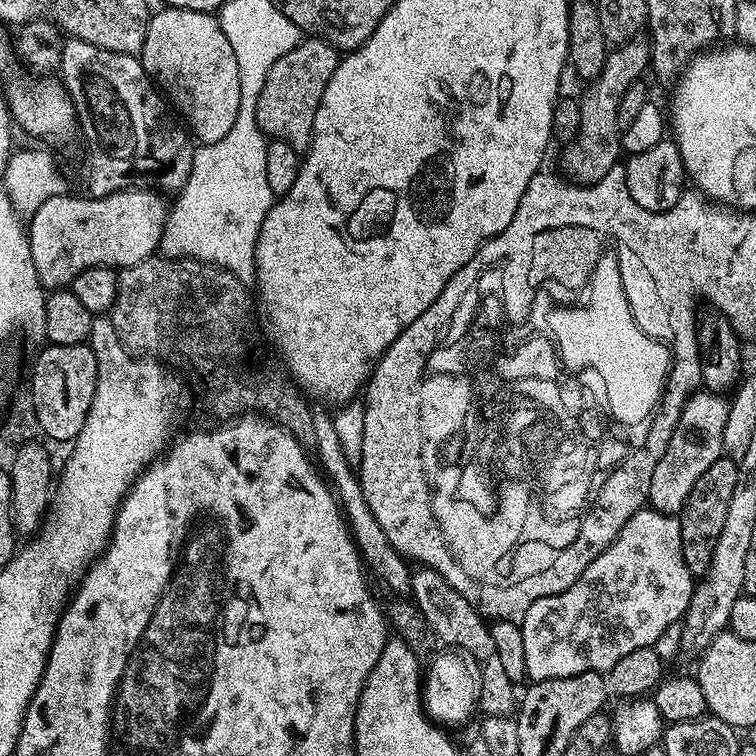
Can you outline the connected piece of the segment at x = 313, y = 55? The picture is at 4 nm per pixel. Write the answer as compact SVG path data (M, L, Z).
M304 38L294 50L282 54L266 74L266 86L258 94L256 117L265 137L290 142L298 153L308 151L314 134L314 114L322 102L322 90L338 63L337 49L323 38Z

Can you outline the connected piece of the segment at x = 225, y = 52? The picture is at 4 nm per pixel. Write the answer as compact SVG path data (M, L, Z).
M167 6L161 8L161 12L157 16L155 13L148 21L144 45L138 53L139 62L158 85L159 91L170 101L171 107L181 117L185 116L183 119L191 135L200 144L218 142L218 138L223 138L230 131L230 126L234 126L234 118L238 118L240 105L238 58L234 58L234 49L231 48L230 42L226 42L226 34L222 34L220 21L213 13Z

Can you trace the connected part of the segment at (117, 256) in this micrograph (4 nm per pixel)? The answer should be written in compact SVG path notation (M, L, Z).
M129 186L108 196L87 199L70 194L51 197L27 221L34 270L38 270L45 289L67 289L82 270L103 268L111 265L111 260L116 260L117 269L129 268L159 249L169 209L159 191Z

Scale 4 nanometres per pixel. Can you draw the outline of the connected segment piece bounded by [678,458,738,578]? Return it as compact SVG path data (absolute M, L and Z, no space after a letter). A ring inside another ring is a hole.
M721 458L694 482L694 490L690 490L690 498L686 498L686 506L678 513L680 533L682 534L682 558L691 570L693 577L701 577L707 571L714 554L714 546L718 542L718 534L722 534L722 526L726 522L726 510L730 506L730 498L734 495L734 485L738 483L737 461Z

